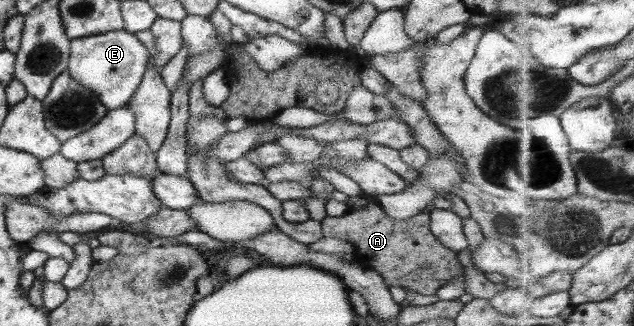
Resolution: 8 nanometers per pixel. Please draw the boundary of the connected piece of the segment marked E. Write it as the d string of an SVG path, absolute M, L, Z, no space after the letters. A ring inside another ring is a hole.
M123 28L71 40L68 71L81 86L92 90L101 104L111 111L128 104L143 78L149 58L148 48L134 33Z

